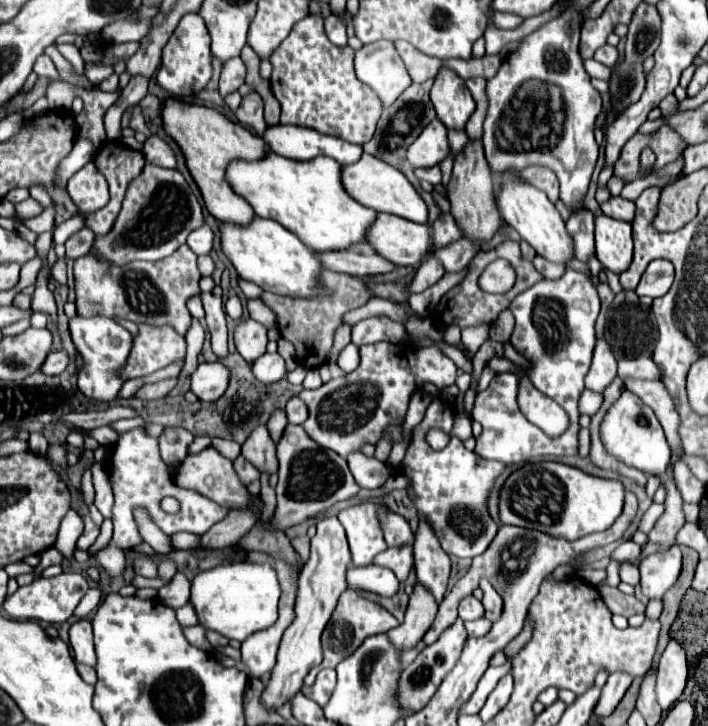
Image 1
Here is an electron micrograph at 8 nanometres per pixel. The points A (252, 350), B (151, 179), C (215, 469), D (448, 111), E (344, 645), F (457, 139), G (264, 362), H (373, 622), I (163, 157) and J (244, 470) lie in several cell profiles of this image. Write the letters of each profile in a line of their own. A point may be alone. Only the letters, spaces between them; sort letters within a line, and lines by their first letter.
A
B
C
D
E H
F
G
I
J

